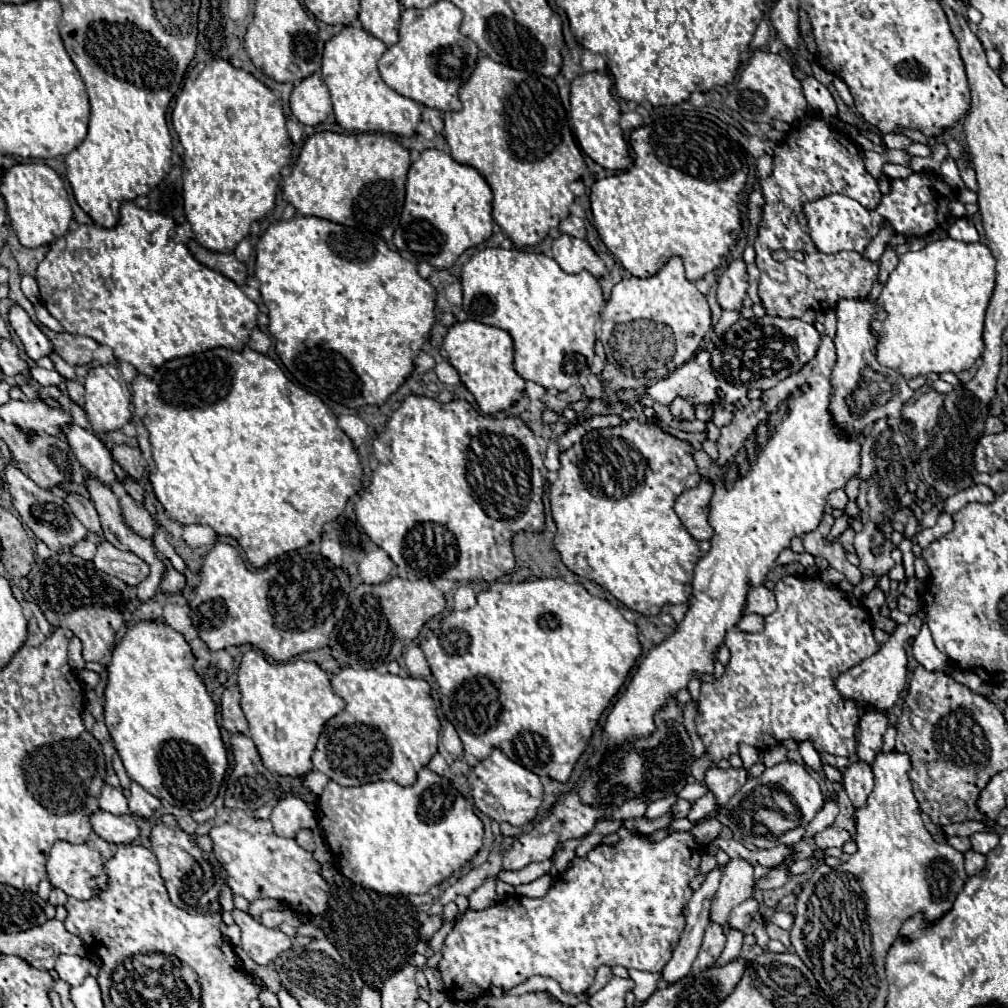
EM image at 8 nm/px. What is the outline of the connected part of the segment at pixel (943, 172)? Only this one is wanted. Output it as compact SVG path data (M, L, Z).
M947 156L943 162L941 162L941 168L939 168L939 176L949 184L949 186L955 186L955 188L965 188L961 176L959 176L959 168L955 164L955 160L951 156Z

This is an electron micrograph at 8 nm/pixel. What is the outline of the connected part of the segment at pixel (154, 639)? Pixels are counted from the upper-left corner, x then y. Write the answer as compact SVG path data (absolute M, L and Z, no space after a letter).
M141 620L127 628L125 636L115 644L107 666L105 686L105 724L115 748L133 782L141 784L153 796L167 800L171 806L199 810L209 806L227 772L227 750L221 742L217 726L217 706L205 690L205 684L193 670L195 656L183 634L159 620Z

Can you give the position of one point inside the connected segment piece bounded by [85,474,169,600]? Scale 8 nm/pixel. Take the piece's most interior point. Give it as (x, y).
(114, 529)

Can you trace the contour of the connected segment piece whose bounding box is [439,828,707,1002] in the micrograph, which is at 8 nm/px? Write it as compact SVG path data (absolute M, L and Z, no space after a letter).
M627 828L617 830L619 842L617 844L599 844L597 848L591 848L587 852L587 856L579 858L573 856L573 860L569 862L569 868L561 874L559 882L553 882L551 888L547 890L547 894L543 898L527 898L527 896L515 896L509 900L501 900L489 908L483 910L467 910L463 916L457 918L453 930L449 932L449 936L445 938L443 944L443 960L439 962L439 972L445 984L445 992L455 998L455 1000L475 1000L477 996L481 996L483 992L487 992L491 986L499 986L499 988L515 988L517 984L523 984L525 980L529 980L531 976L545 976L545 978L553 978L559 982L559 986L563 988L565 994L583 994L595 980L595 972L599 966L625 966L625 968L637 968L637 970L645 970L645 972L653 972L659 974L663 964L667 964L667 960L671 958L671 952L675 950L675 944L679 942L679 936L683 934L685 928L685 906L687 900L693 896L693 888L689 886L689 882L699 874L699 864L703 854L707 852L705 846L701 842L695 840L695 836L691 832L669 832L665 842L651 842L647 836L631 832Z

